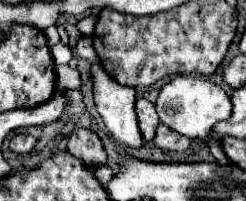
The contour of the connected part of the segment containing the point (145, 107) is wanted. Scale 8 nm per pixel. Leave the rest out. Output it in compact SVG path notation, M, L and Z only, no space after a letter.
M138 99L136 101L136 115L138 115L138 127L140 127L140 133L142 133L142 139L152 141L154 129L160 123L160 119L156 117L154 105L146 99Z

